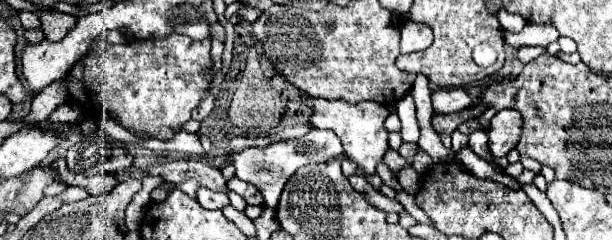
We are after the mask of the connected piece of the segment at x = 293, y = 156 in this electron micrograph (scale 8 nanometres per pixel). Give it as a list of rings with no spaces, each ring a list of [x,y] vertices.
[[[310,128],[310,132],[306,132],[300,138],[290,138],[284,142],[274,142],[268,144],[264,148],[246,148],[242,152],[230,152],[223,156],[212,158],[213,166],[219,168],[223,162],[232,162],[236,168],[236,176],[244,182],[254,184],[262,196],[264,196],[264,206],[268,208],[276,208],[278,206],[278,198],[282,194],[284,184],[288,182],[288,178],[292,174],[296,174],[298,168],[306,166],[306,164],[320,164],[320,162],[332,162],[342,154],[342,144],[338,140],[338,136],[332,130],[318,130],[318,128]]]

